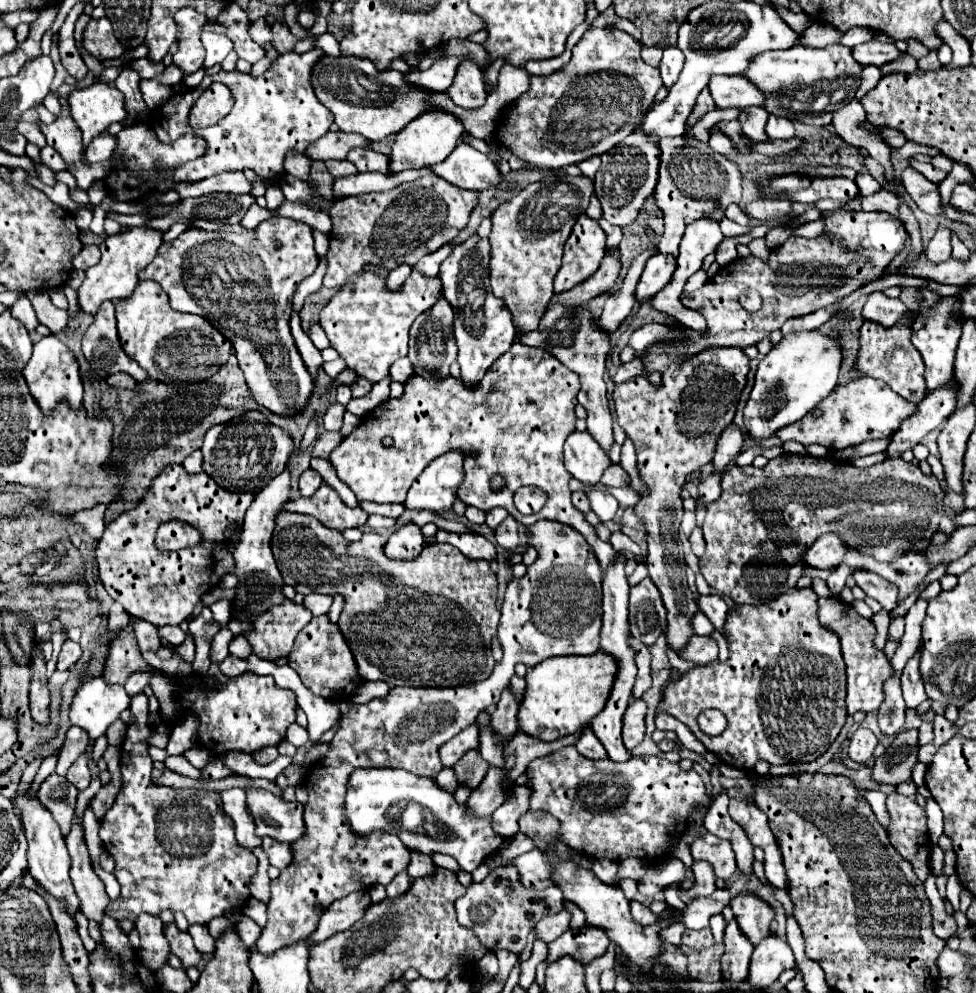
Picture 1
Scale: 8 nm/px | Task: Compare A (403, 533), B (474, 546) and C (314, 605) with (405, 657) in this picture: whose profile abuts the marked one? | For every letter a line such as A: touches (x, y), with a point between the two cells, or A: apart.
A: touches (397, 559)
B: touches (461, 551)
C: touches (320, 593)

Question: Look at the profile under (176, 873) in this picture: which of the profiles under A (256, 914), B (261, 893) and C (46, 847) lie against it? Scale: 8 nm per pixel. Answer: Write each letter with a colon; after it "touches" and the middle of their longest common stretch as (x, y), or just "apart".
A: touches (245, 903)
B: touches (255, 873)
C: apart

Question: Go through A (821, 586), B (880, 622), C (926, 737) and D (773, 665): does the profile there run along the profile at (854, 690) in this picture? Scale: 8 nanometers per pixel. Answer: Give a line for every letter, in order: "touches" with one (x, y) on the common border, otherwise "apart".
A: touches (830, 597)
B: touches (875, 635)
C: apart
D: touches (840, 649)

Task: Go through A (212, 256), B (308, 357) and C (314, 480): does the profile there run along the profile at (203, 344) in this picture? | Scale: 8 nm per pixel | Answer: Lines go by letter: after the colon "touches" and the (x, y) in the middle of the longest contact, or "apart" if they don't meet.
A: touches (188, 312)
B: apart
C: apart

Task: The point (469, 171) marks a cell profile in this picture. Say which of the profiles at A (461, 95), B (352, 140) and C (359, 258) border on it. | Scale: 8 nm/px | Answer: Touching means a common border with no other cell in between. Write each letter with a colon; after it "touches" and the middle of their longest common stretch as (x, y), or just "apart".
A: apart
B: apart
C: touches (454, 185)

